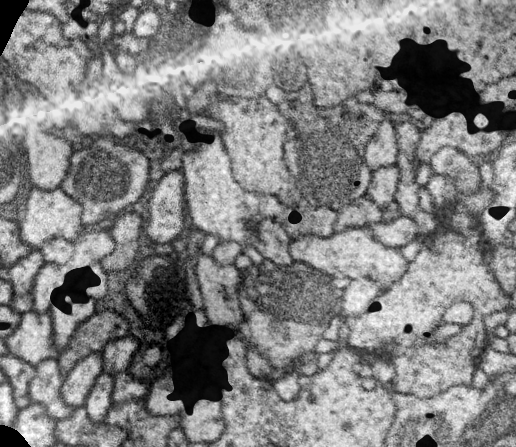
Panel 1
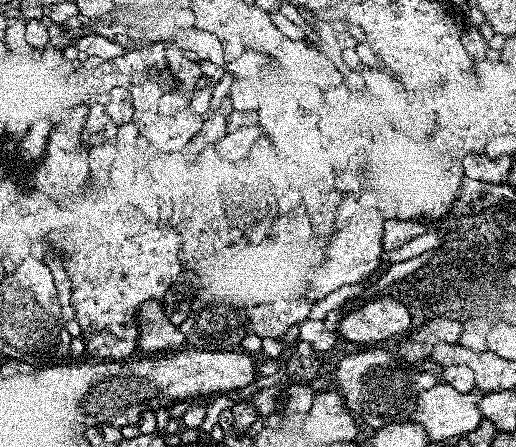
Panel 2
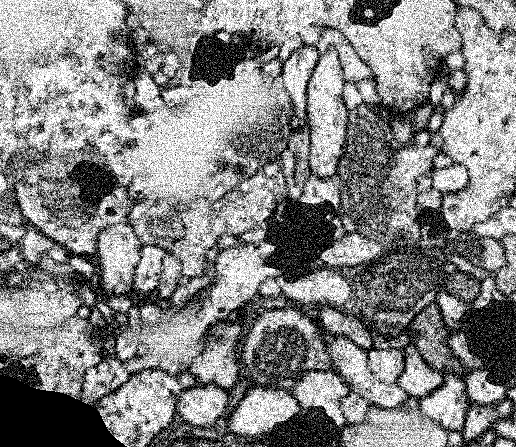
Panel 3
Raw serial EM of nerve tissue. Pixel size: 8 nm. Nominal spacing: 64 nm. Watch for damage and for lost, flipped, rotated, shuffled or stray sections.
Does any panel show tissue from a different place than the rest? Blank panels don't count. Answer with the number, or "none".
none

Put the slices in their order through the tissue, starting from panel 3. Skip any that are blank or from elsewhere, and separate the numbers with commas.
3, 1, 2

